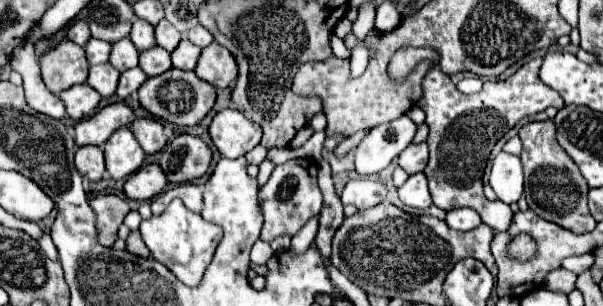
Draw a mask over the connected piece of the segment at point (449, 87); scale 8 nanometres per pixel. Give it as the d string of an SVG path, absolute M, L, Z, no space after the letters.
M533 58L507 80L487 80L483 84L483 90L477 94L459 92L451 78L437 70L437 66L429 70L429 74L423 78L423 98L417 102L417 106L427 114L425 122L429 126L429 162L423 172L429 180L429 192L435 206L445 212L451 208L469 206L495 232L505 232L509 228L513 212L507 204L491 202L485 198L483 170L497 140L521 118L543 112L549 106L565 106L563 98L539 80L539 68L541 58Z

